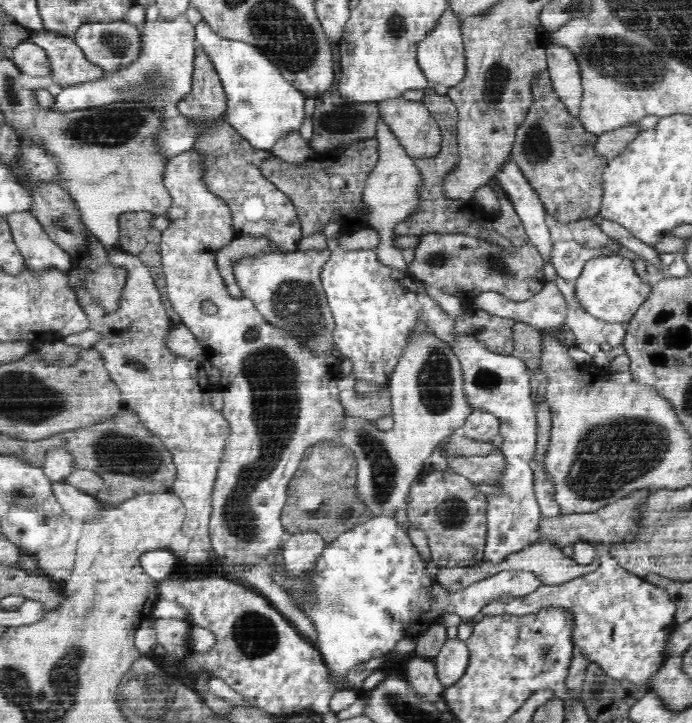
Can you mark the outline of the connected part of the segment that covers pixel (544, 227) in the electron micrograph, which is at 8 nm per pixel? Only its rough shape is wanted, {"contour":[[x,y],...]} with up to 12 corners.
{"contour":[[516,161],[493,181],[508,194],[530,240],[551,263],[545,206]]}

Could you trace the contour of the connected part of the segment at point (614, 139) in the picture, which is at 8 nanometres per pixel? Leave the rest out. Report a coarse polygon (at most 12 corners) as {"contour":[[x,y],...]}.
{"contour":[[640,121],[597,137],[596,153],[616,158],[640,132]]}

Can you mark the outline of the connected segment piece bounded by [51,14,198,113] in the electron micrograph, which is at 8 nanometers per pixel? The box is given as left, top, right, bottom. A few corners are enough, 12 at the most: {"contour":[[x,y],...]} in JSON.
{"contour":[[185,14],[140,27],[138,58],[62,88],[52,110],[138,102],[164,112],[193,85]]}

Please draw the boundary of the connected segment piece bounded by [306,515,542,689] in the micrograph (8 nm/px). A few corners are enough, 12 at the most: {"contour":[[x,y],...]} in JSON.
{"contour":[[379,515],[314,562],[306,616],[337,686],[445,612],[542,586],[503,570],[450,591]]}

